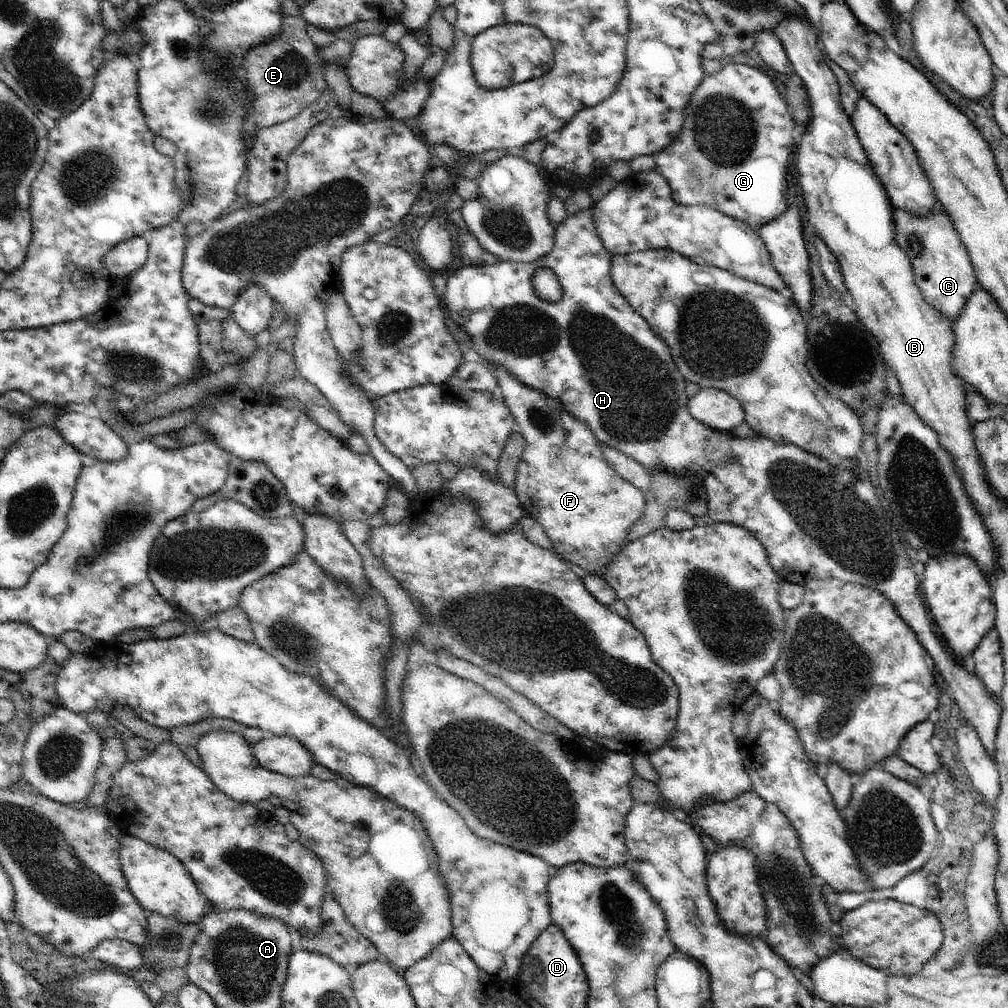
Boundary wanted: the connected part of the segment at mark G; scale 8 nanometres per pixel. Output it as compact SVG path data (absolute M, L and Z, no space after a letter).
M739 64L724 65L720 72L706 75L702 84L694 90L684 110L684 124L676 140L652 156L631 160L632 172L660 174L664 180L668 180L672 198L682 206L708 206L726 216L742 220L755 229L766 226L774 218L782 216L789 207L786 202L786 166L790 158L790 146L796 146L792 140L796 124L781 96L775 82L757 68Z

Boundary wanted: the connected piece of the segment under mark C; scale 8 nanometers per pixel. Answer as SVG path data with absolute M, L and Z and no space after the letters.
M895 209L896 242L910 259L914 282L920 288L924 300L936 308L942 316L956 320L976 287L976 276L966 248L958 240L958 232L952 228L950 218L944 212L936 212L928 220L912 212Z

